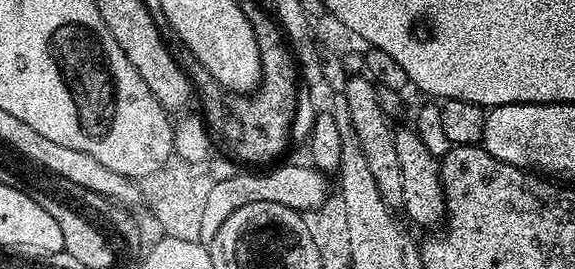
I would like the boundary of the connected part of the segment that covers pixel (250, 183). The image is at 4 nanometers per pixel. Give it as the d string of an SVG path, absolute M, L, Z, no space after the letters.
M277 164L265 171L240 171L236 175L226 175L215 180L206 200L202 215L202 226L199 241L208 245L220 229L222 223L239 207L249 203L279 203L284 207L292 208L305 213L322 204L330 195L328 189L329 178L312 165Z

